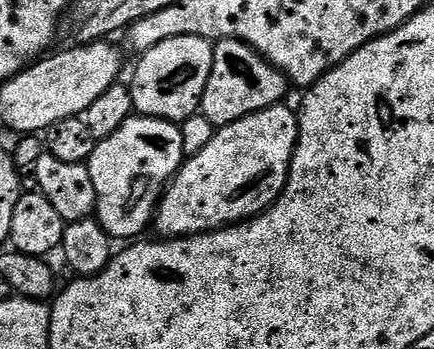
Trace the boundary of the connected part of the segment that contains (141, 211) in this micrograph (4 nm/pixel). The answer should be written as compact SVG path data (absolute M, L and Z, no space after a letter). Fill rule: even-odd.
M134 114L129 117L111 138L98 140L95 150L88 160L91 170L91 183L95 186L95 198L97 199L97 210L95 219L103 226L103 230L114 241L129 242L140 237L145 227L154 223L157 214L157 205L170 180L176 176L186 159L183 150L183 134L180 127L172 120L160 120Z

